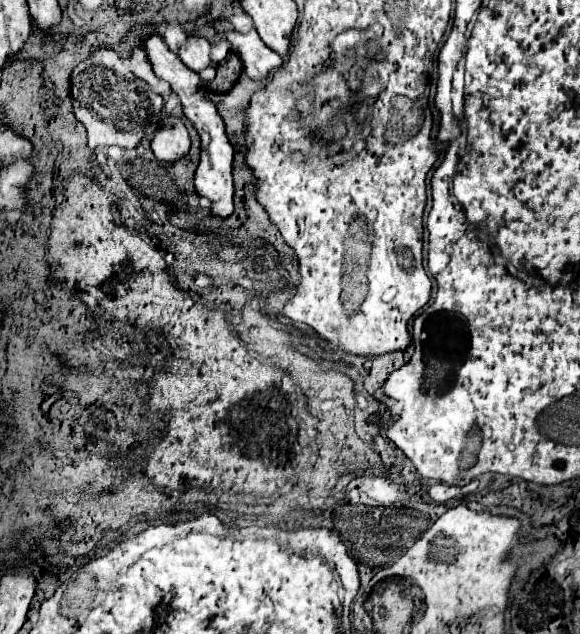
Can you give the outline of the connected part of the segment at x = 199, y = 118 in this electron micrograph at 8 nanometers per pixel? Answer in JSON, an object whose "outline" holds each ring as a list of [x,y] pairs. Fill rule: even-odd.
{"outline":[[[150,34],[146,40],[142,40],[142,48],[146,52],[148,62],[152,64],[152,70],[158,78],[166,80],[170,88],[180,96],[184,116],[198,128],[198,134],[202,138],[202,154],[200,154],[200,164],[196,170],[194,178],[194,188],[198,196],[210,200],[210,214],[218,218],[228,218],[234,212],[232,204],[232,194],[234,194],[234,184],[232,184],[232,160],[234,160],[234,148],[226,138],[222,118],[218,118],[218,112],[214,106],[210,106],[208,92],[202,88],[202,80],[196,72],[192,72],[188,66],[182,64],[182,60],[166,46],[162,36]]]}

